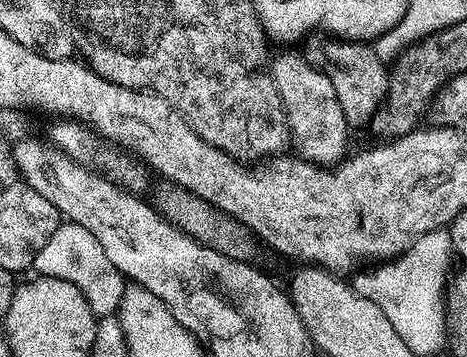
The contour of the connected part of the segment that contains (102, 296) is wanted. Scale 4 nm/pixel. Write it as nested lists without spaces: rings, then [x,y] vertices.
[[[66,222],[60,223],[57,230],[53,230],[53,238],[41,246],[33,265],[34,271],[41,276],[61,278],[61,282],[73,282],[93,310],[96,318],[101,316],[114,316],[122,304],[122,296],[129,287],[128,281],[109,262],[105,250],[97,243],[97,238],[85,230],[85,226],[77,226]]]

